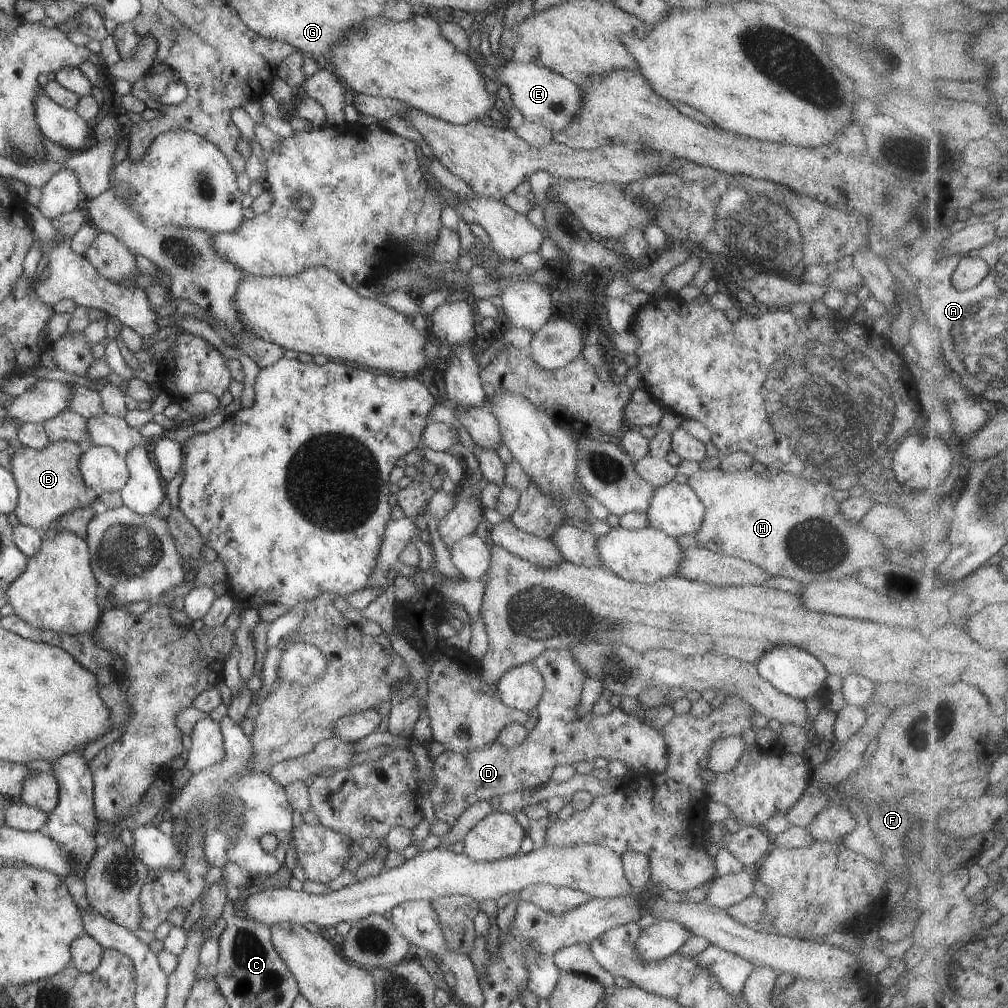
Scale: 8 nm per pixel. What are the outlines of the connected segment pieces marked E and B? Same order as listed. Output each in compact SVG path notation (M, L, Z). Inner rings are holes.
M503 61L500 67L494 66L497 80L510 92L512 104L516 106L525 121L541 125L547 130L561 130L576 115L580 105L581 93L575 83L553 72L547 67L539 67L532 63Z
M57 440L45 445L45 448L34 449L29 447L19 447L15 449L10 456L10 471L16 479L17 495L16 507L12 510L19 523L31 527L36 531L45 532L52 527L51 522L55 520L61 513L69 512L74 508L86 506L95 506L97 508L97 498L99 492L96 489L85 486L78 467L78 458L83 452L83 446L73 442L72 440Z

